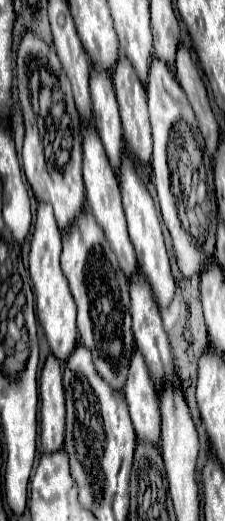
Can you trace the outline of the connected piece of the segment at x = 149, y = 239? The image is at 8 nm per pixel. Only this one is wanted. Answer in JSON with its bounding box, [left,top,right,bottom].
[118,153,176,309]

